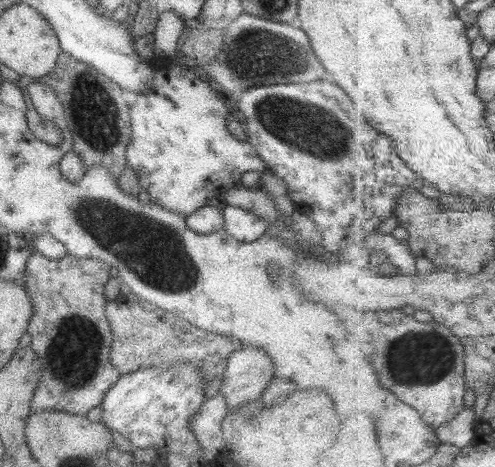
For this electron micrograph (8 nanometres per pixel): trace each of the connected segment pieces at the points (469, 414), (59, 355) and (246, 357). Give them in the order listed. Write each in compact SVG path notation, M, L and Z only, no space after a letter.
M473 407L465 408L455 419L437 429L441 442L453 444L459 449L473 442L475 438L475 411Z
M33 252L27 258L23 284L32 302L33 312L26 332L30 335L29 346L42 364L39 383L30 401L31 412L51 409L85 417L88 410L102 402L109 388L120 377L119 371L109 362L112 333L104 316L107 302L104 287L110 278L109 270L110 266L106 263L70 255L60 260L50 260Z
M243 346L229 353L218 393L225 398L227 410L235 409L261 397L274 376L273 361L259 347Z

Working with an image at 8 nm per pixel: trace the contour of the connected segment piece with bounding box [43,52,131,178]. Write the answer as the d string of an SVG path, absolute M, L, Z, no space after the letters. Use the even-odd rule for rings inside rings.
M60 52L55 68L45 74L43 82L53 88L63 104L65 120L71 132L72 150L79 155L84 168L89 165L105 167L117 178L127 166L125 151L131 136L129 106L117 83L101 75L93 67Z

